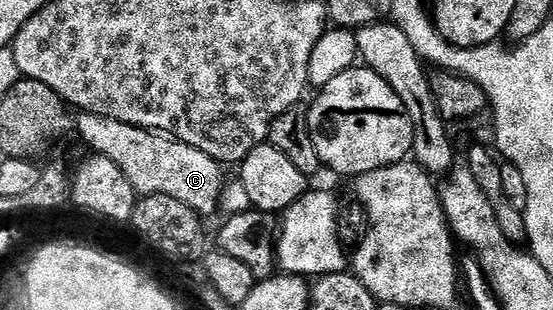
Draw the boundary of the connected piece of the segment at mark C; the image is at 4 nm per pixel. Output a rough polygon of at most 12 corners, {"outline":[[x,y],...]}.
{"outline":[[78,111],[75,132],[138,197],[167,194],[203,218],[222,165],[203,150]]}

